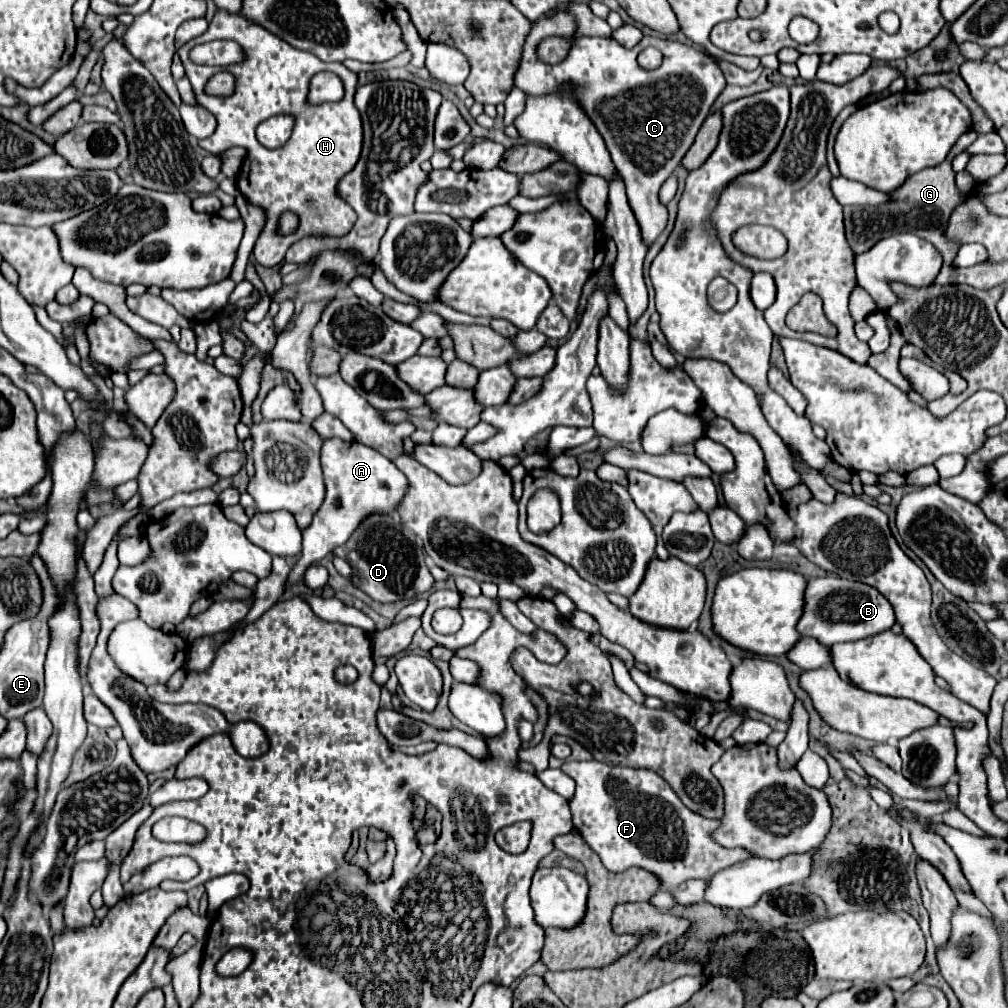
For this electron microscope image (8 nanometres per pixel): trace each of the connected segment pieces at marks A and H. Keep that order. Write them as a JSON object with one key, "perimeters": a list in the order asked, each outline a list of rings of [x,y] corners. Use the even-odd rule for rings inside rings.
{"perimeters":[[[[338,437],[326,439],[322,445],[320,461],[322,461],[322,473],[324,473],[324,485],[326,485],[326,499],[322,507],[314,513],[312,523],[302,531],[304,557],[300,557],[298,563],[292,567],[286,579],[286,585],[300,583],[304,577],[304,571],[312,563],[320,561],[324,555],[344,545],[366,515],[376,511],[396,509],[408,485],[406,477],[396,469],[396,465],[388,457],[384,457],[376,449],[366,447],[358,441],[342,441]]],[[[218,11],[210,21],[208,31],[182,45],[178,55],[192,83],[198,105],[206,107],[218,121],[216,133],[196,143],[214,155],[233,146],[244,147],[248,151],[236,183],[240,193],[252,203],[264,207],[268,215],[252,251],[254,259],[264,267],[274,267],[284,261],[286,249],[306,235],[346,235],[356,221],[356,213],[346,201],[336,197],[336,183],[356,165],[362,149],[362,121],[358,109],[354,107],[358,75],[342,63],[324,63],[306,51],[298,51],[264,27],[248,23],[246,19],[228,11]],[[212,39],[232,39],[244,51],[244,59],[240,63],[226,67],[236,77],[236,93],[226,99],[204,95],[206,79],[210,79],[220,69],[194,65],[188,59],[188,53],[196,43],[206,43]],[[320,71],[336,73],[342,79],[344,97],[340,101],[318,105],[308,101],[310,79]],[[274,115],[290,115],[296,119],[294,131],[282,149],[266,149],[256,139],[256,125]],[[286,211],[298,213],[298,229],[296,233],[282,237],[278,225],[282,213]]]]}

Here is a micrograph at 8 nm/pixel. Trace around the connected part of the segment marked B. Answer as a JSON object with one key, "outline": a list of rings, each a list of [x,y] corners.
{"outline":[[[816,577],[810,579],[804,593],[804,611],[796,625],[802,637],[814,637],[822,645],[842,641],[858,641],[882,631],[894,623],[894,609],[890,601],[874,587],[860,581],[846,581],[842,577]]]}

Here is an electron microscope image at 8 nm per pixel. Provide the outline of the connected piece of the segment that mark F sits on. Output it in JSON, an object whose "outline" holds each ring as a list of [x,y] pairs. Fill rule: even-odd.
{"outline":[[[566,761],[560,769],[576,781],[576,793],[570,799],[574,827],[580,831],[588,847],[598,853],[602,865],[608,871],[626,871],[630,867],[640,867],[654,873],[658,881],[662,881],[662,891],[672,891],[684,881],[712,877],[718,869],[730,867],[750,857],[744,849],[724,849],[712,841],[708,833],[718,827],[718,821],[706,819],[684,807],[670,785],[650,769],[630,769],[598,761]]]}

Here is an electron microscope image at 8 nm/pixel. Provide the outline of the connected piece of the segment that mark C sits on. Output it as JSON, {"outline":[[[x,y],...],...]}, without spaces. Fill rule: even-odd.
{"outline":[[[568,13],[534,21],[534,29],[530,29],[530,37],[526,37],[518,73],[514,75],[514,85],[530,95],[556,91],[564,81],[578,87],[578,99],[606,141],[612,161],[626,183],[628,203],[642,229],[642,239],[650,245],[668,221],[668,211],[658,201],[658,189],[694,143],[712,103],[726,87],[726,77],[718,61],[708,53],[680,41],[650,35],[644,35],[634,49],[618,45],[612,37],[580,37],[574,41],[568,59],[562,63],[546,65],[536,59],[536,45],[542,39],[573,34],[574,18]],[[648,45],[660,49],[664,55],[662,65],[654,71],[642,69],[636,61],[638,53]]]}

